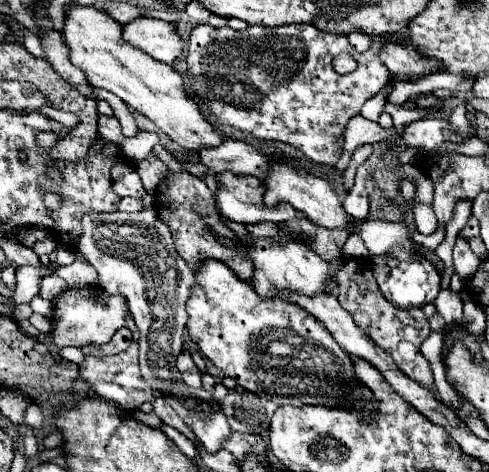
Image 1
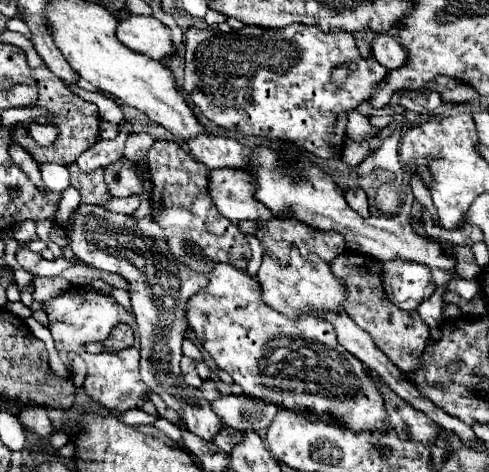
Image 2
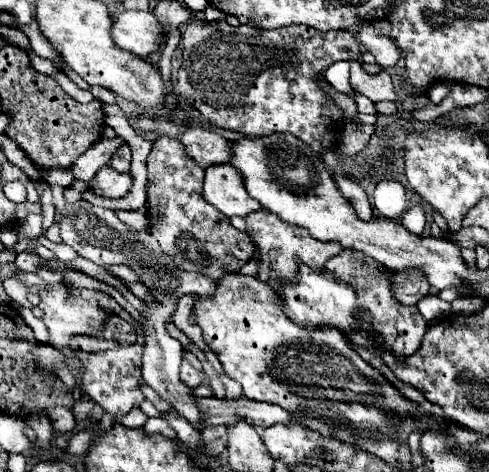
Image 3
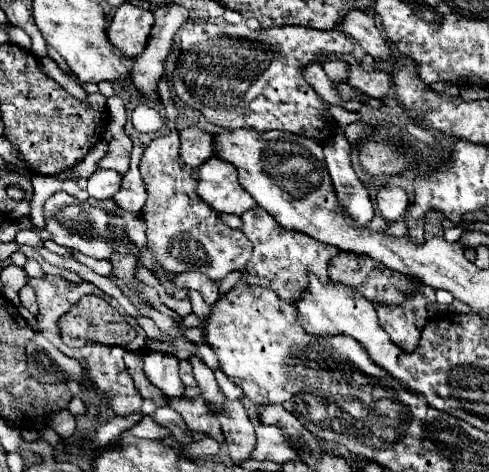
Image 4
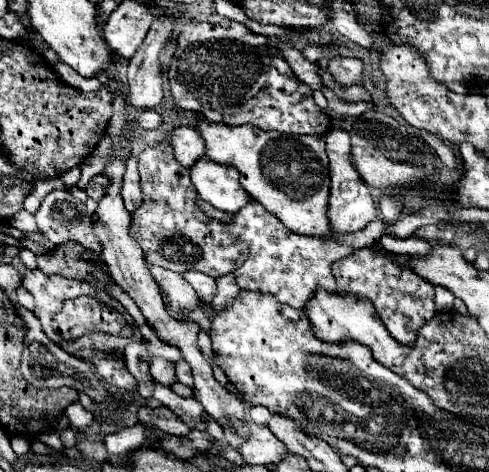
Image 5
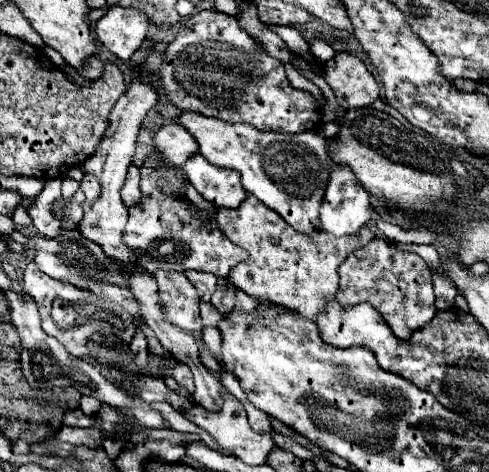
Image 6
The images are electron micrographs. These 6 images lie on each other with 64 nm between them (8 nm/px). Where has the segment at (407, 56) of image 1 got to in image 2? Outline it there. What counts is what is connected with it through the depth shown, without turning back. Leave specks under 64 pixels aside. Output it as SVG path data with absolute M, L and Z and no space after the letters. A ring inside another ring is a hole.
M374 34L370 42L370 50L374 58L388 70L400 68L400 64L404 64L404 48L390 34Z

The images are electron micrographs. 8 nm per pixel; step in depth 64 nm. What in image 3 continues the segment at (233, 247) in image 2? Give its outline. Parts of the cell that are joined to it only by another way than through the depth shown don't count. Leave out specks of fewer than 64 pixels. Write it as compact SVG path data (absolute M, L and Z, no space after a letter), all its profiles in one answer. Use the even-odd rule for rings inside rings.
M168 136L154 140L146 168L150 232L158 240L162 252L172 256L176 268L200 272L212 280L220 280L230 272L238 272L254 256L250 236L236 230L226 216L220 216L220 212L216 212L216 208L200 196L204 168L188 160L180 140Z

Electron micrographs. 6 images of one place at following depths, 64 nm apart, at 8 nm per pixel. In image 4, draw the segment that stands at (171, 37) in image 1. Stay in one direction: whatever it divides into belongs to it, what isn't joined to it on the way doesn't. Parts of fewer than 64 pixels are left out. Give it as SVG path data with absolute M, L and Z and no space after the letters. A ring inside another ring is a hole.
M126 2L114 12L106 34L112 46L116 46L124 56L134 58L144 50L152 24L154 24L152 10Z

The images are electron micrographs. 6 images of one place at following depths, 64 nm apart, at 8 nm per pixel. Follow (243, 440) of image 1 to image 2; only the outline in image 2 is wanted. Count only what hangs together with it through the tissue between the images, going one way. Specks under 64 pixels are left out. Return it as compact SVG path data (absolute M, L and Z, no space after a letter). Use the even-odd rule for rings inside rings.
M224 426L224 428L222 428L222 432L214 436L212 444L214 444L214 446L218 446L220 450L224 450L224 452L228 454L228 452L232 450L232 444L234 444L238 438L240 438L240 432L236 432L236 430L232 430L232 428Z

